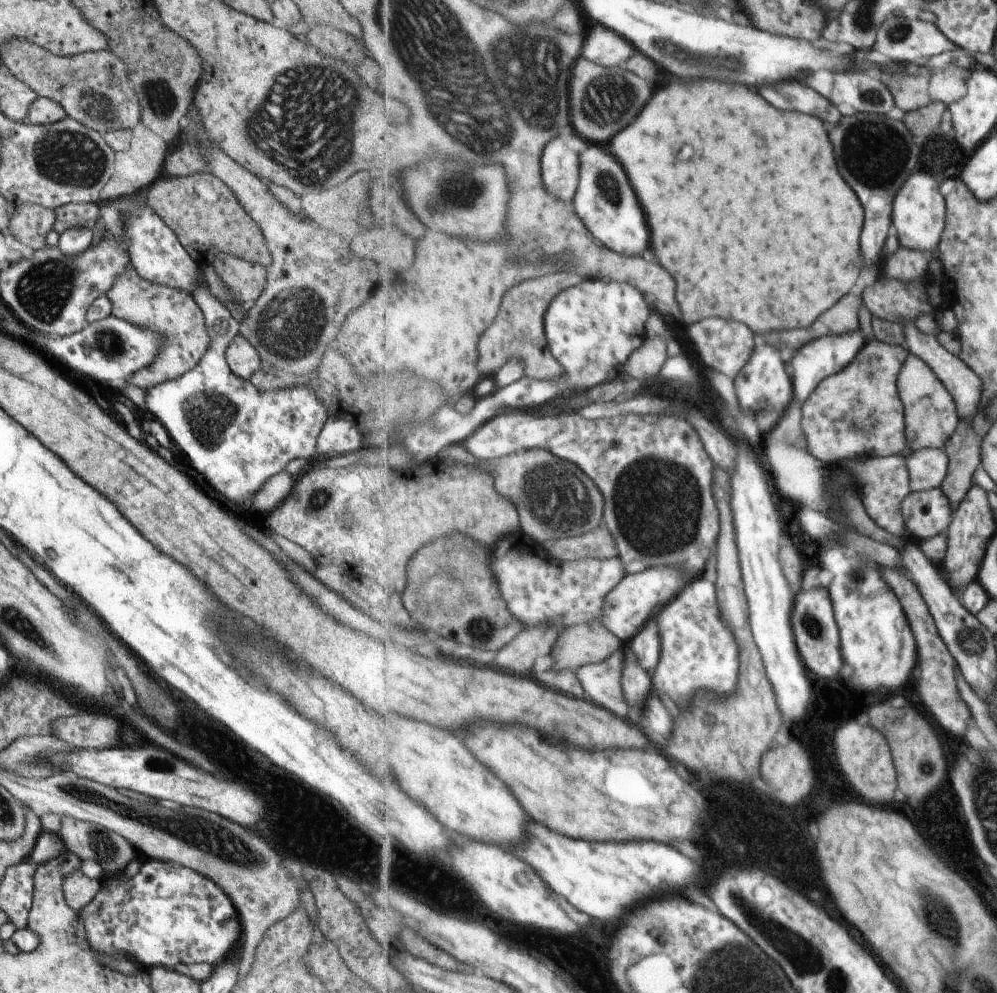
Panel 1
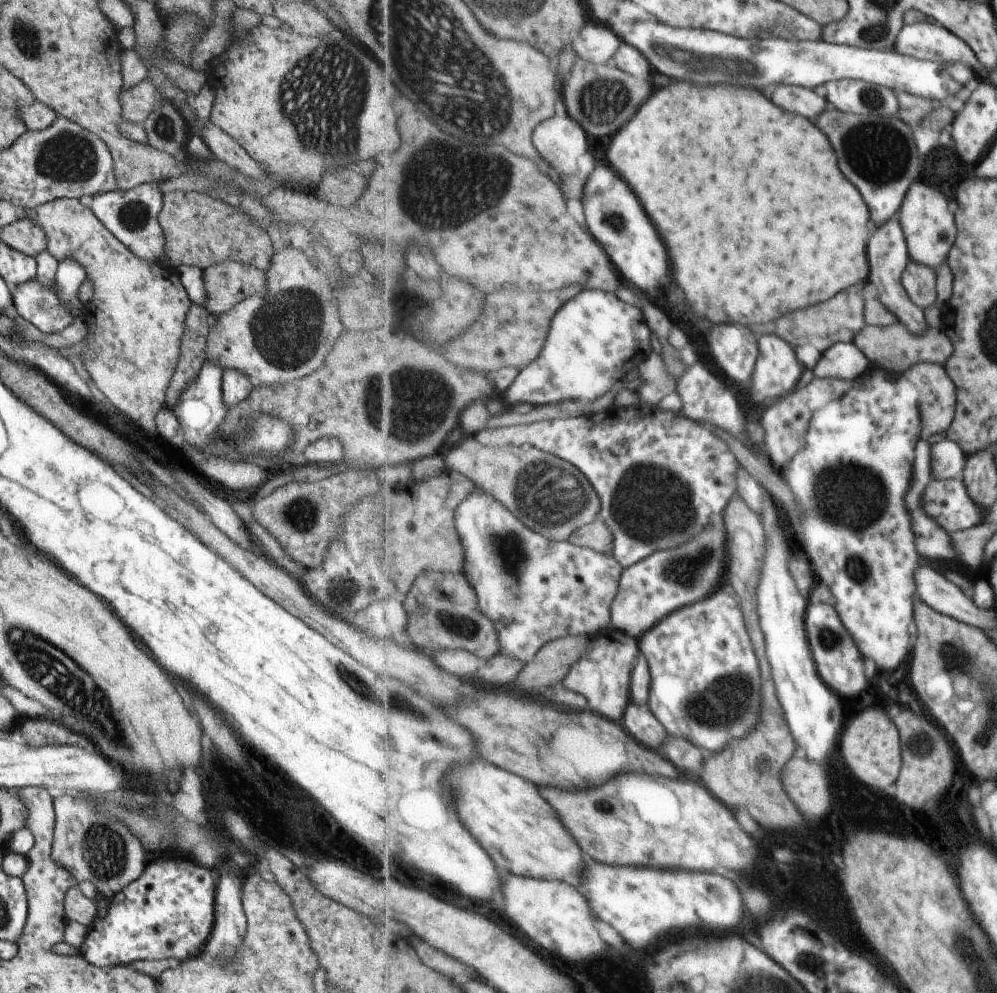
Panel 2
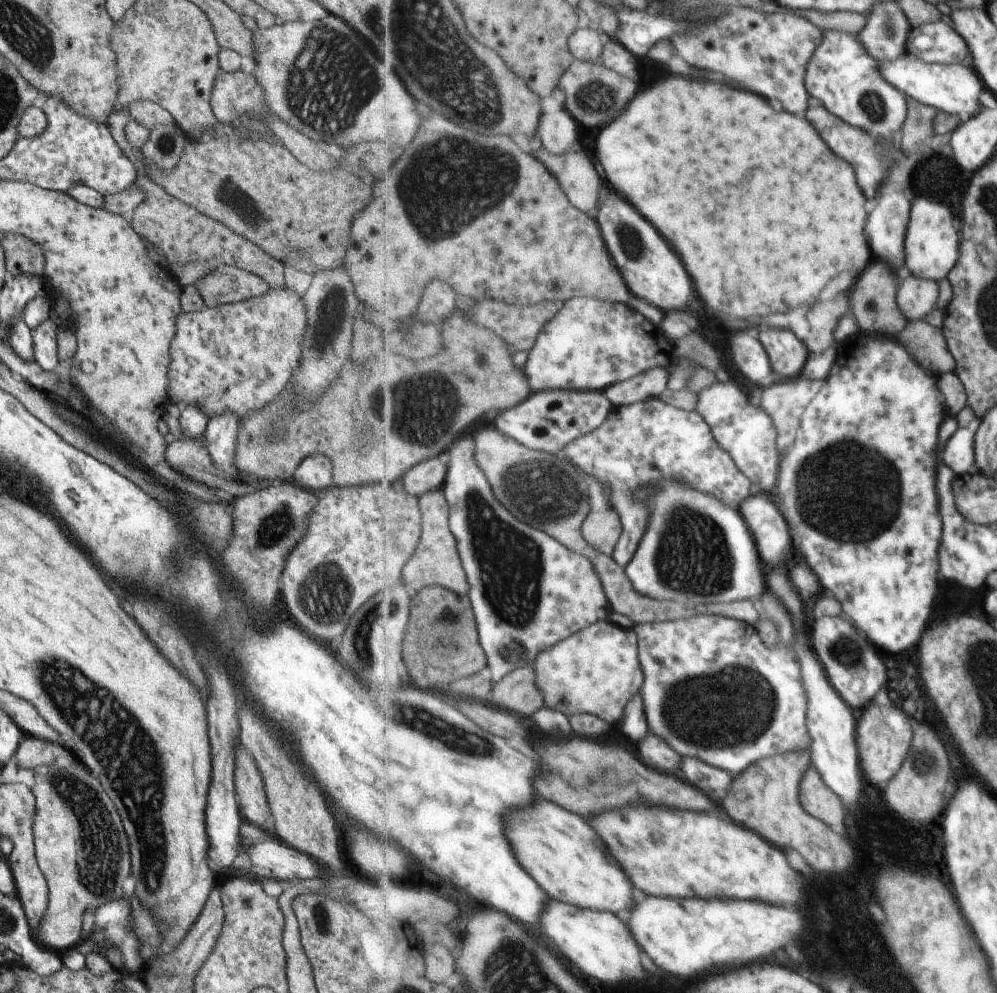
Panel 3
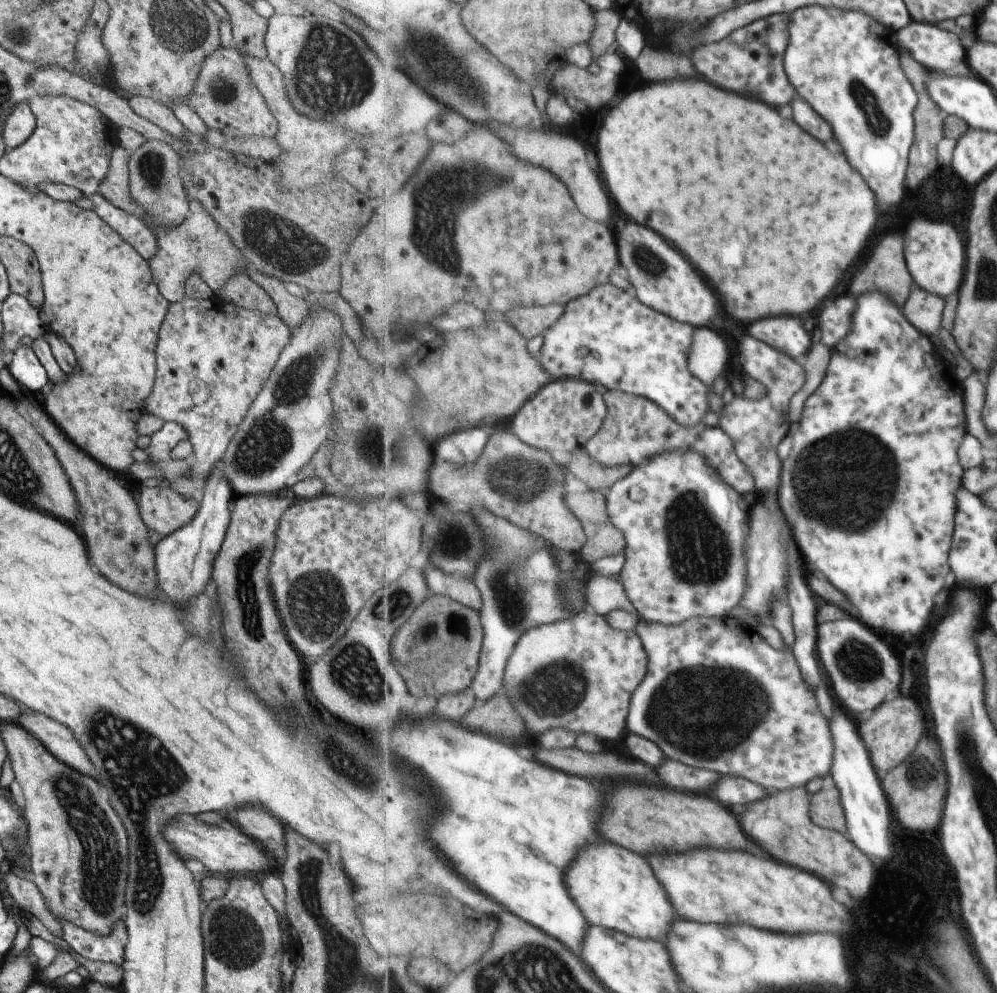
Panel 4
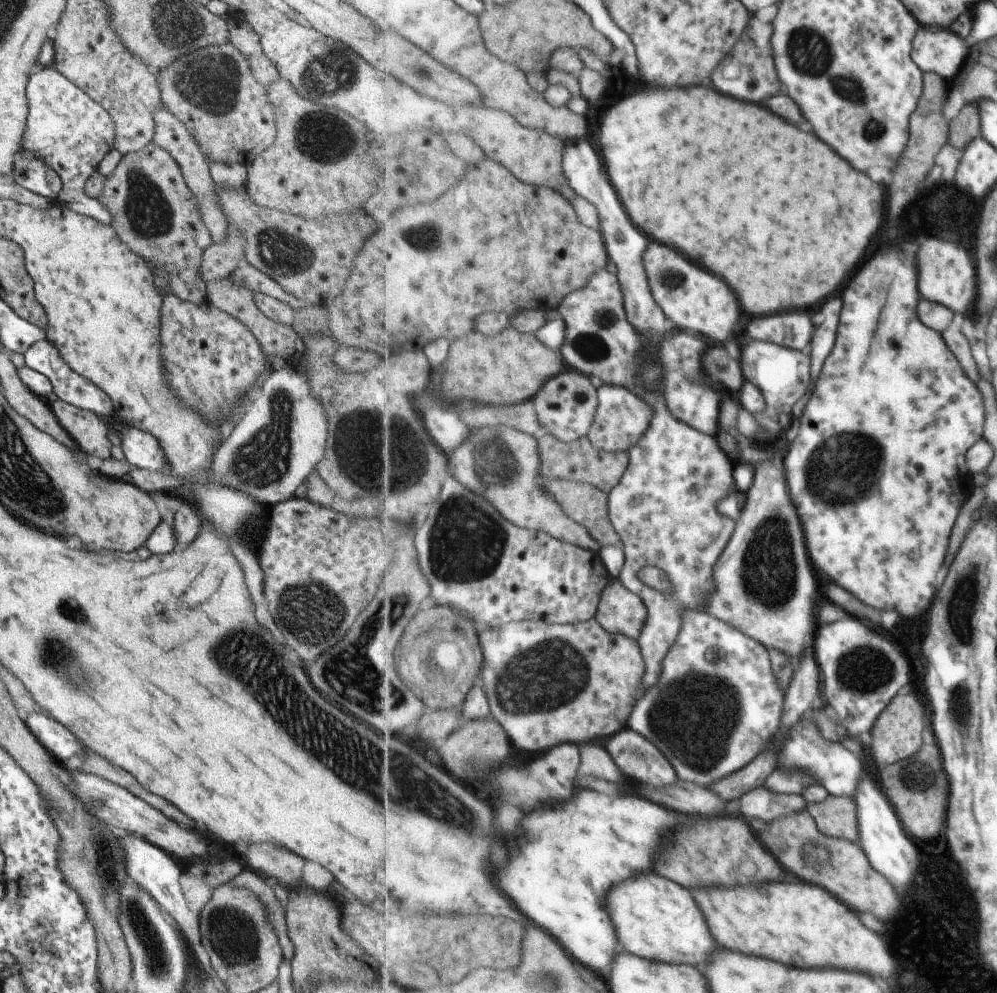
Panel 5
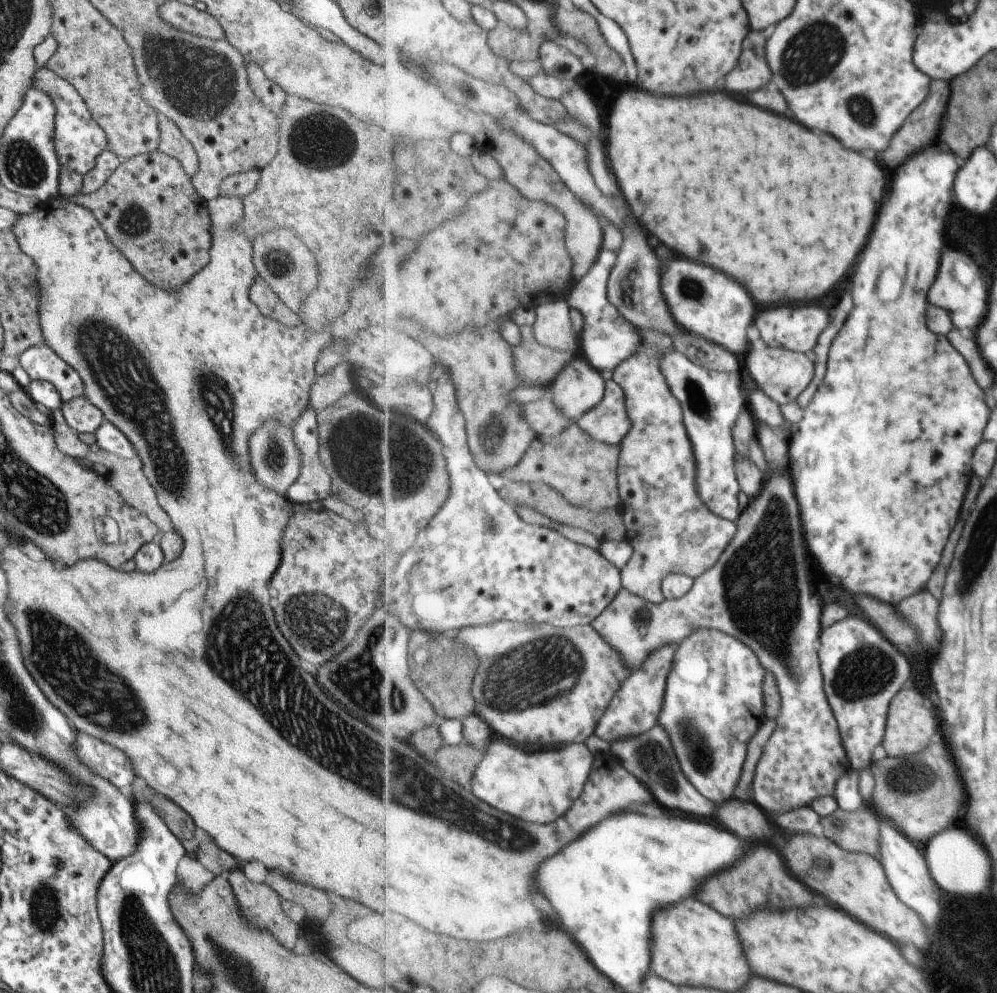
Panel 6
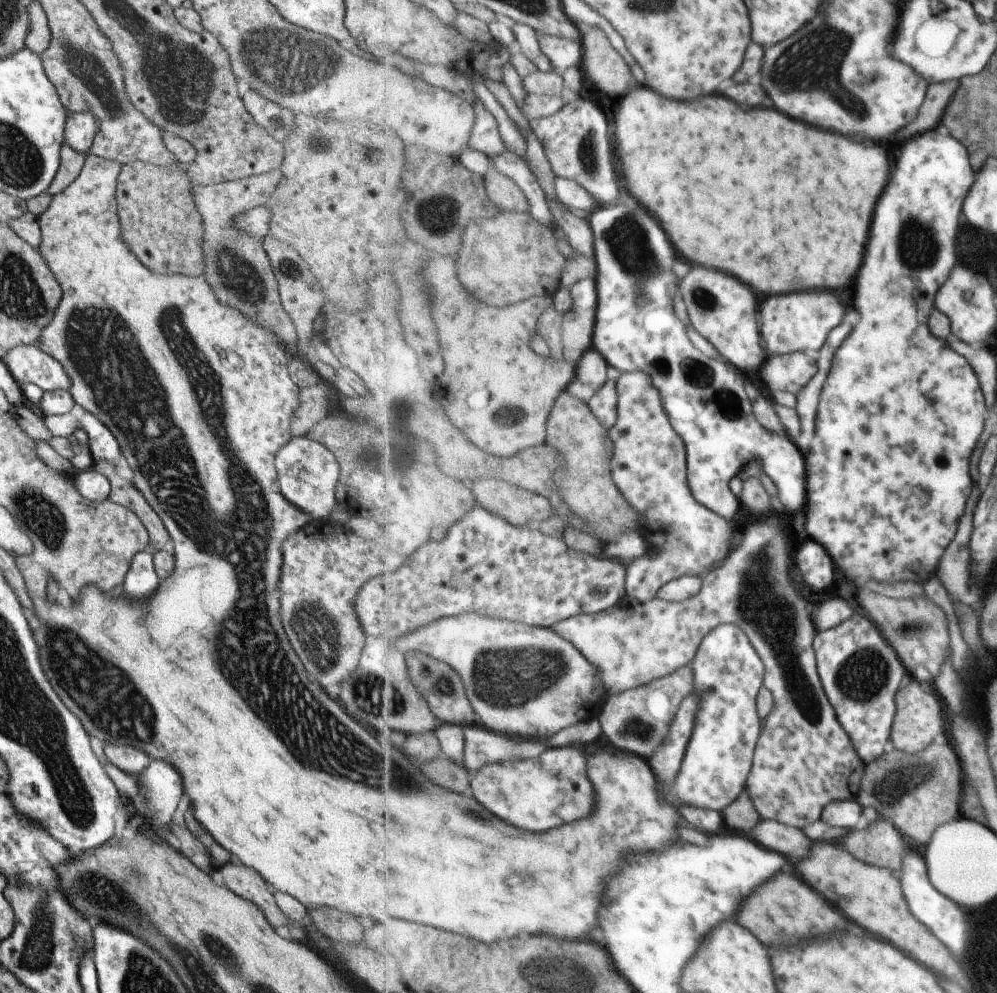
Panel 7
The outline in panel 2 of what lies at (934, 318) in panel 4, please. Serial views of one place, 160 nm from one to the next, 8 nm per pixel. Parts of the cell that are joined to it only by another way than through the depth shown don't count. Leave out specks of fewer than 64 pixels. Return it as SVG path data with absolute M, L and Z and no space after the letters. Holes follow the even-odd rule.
M911 261L904 272L902 282L913 302L927 310L936 304L938 297L937 270L933 267Z

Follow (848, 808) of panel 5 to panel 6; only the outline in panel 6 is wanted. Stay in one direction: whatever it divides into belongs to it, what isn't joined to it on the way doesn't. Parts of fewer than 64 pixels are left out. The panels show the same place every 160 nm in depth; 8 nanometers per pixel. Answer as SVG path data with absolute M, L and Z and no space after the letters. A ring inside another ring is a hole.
M864 806L855 812L840 808L832 817L822 818L821 825L825 837L844 850L879 857L881 820L872 807Z

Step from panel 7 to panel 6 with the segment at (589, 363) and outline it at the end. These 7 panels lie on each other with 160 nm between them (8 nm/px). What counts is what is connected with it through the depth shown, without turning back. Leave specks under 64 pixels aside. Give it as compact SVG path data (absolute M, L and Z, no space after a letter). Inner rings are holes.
M580 355L560 373L551 385L550 396L565 418L578 422L581 416L601 403L607 382L600 373Z

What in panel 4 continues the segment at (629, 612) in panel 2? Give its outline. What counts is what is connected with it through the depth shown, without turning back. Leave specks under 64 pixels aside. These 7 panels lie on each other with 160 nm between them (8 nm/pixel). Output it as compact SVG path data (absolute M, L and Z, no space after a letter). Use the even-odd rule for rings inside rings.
M669 451L656 456L645 464L635 467L629 476L616 482L609 491L609 514L612 521L625 533L626 536L626 563L622 573L622 582L628 597L636 606L639 614L648 621L655 621L662 625L678 625L691 621L695 617L721 617L731 614L732 610L745 598L748 589L748 560L746 557L746 542L748 539L747 508L743 506L742 496L729 486L718 474L716 468L708 458L700 452Z

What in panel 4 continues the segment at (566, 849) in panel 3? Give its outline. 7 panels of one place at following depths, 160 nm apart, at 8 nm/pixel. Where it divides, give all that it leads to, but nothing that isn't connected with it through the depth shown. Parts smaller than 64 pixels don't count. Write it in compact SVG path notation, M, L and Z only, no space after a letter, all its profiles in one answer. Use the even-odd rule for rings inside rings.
M607 842L589 846L567 874L569 894L579 904L589 923L616 930L632 937L649 937L663 944L666 936L680 921L679 911L669 902L664 884L655 878L643 856Z

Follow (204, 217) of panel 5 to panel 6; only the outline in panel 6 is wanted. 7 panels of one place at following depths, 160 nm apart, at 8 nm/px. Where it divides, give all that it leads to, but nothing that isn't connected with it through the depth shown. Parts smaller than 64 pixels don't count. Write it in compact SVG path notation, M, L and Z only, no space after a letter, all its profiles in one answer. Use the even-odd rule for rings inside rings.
M158 118L159 142L157 151L175 158L181 164L183 171L191 176L197 172L197 158L192 146L183 138L177 126L169 119Z

